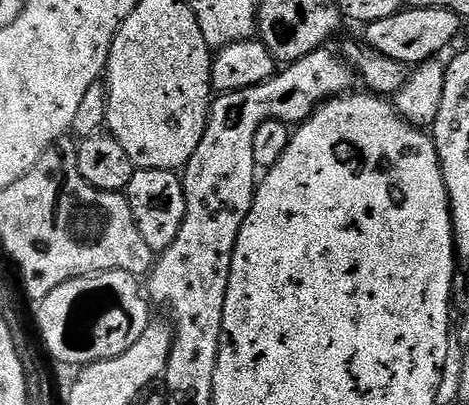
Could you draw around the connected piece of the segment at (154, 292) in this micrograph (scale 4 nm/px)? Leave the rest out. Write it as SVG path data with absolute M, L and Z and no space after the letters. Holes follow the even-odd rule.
M326 47L311 51L311 55L303 55L303 59L274 73L270 81L243 91L222 93L216 98L217 102L212 102L203 139L199 139L195 155L191 155L183 170L187 199L183 227L179 235L175 235L175 243L156 258L147 277L148 296L156 304L158 301L169 308L168 316L173 326L171 365L174 370L189 369L191 376L205 377L209 383L215 379L223 315L219 311L214 312L213 325L209 325L205 316L209 309L216 310L227 299L237 236L251 211L259 180L255 163L255 131L265 121L283 121L296 127L304 123L314 109L332 98L348 94L354 88L354 70L331 50ZM188 305L194 305L201 317L185 313ZM192 325L194 329L189 330Z

